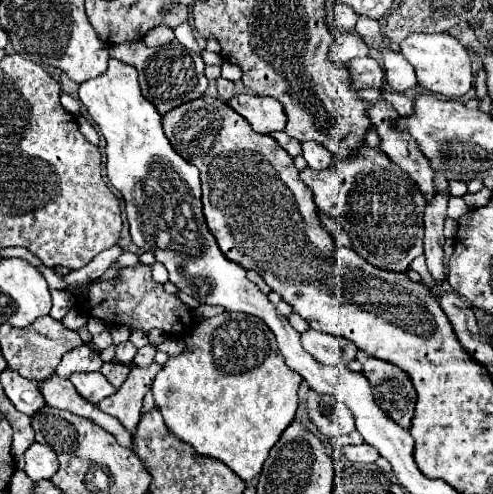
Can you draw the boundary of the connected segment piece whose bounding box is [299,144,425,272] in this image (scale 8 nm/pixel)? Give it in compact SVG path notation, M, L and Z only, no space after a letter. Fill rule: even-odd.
M365 144L359 148L359 156L345 162L335 162L329 170L321 172L305 168L299 178L313 192L315 206L321 214L327 214L335 220L349 214L347 236L353 244L353 250L363 260L385 270L405 272L411 260L423 254L425 198L415 182L403 170L399 170L399 166L395 166L381 150L369 148Z

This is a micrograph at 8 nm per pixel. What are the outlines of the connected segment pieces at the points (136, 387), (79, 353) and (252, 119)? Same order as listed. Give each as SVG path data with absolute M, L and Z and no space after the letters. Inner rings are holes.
M153 362L145 368L137 368L133 366L127 380L123 382L123 386L109 398L101 400L97 406L105 412L115 416L117 420L123 422L123 426L127 426L129 430L133 430L139 420L141 420L141 406L143 406L143 398L145 394L151 390L151 382L157 376L157 372L163 366Z
M83 344L77 350L71 350L63 356L55 374L59 378L71 378L71 374L75 374L75 372L99 372L101 366L103 366L103 360L99 358L99 352L95 352L87 344Z
M241 94L241 96L233 96L227 104L235 112L239 112L251 124L251 128L259 134L271 134L277 130L285 130L287 114L281 102L271 96Z

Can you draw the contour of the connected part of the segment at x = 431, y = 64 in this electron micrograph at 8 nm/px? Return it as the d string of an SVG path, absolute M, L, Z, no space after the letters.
M443 32L443 34L411 34L409 38L405 38L401 42L401 54L415 68L417 82L425 90L437 92L443 98L455 100L455 98L467 94L475 82L469 50L447 32Z

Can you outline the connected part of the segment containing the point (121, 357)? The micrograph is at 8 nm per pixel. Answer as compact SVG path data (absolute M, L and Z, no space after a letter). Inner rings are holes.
M123 342L123 344L119 344L117 350L115 350L115 360L117 360L117 362L123 362L123 364L131 364L135 354L137 354L137 348L135 348L131 342Z

